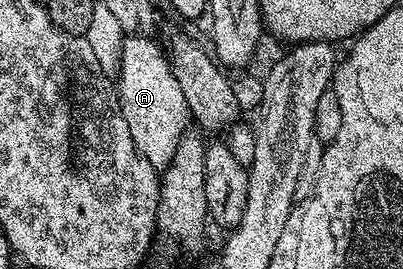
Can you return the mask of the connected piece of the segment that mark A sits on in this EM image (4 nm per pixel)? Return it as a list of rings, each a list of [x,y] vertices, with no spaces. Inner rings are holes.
[[[148,35],[125,36],[118,70],[118,96],[120,110],[126,119],[126,127],[130,127],[130,135],[134,139],[137,151],[160,171],[174,159],[174,151],[178,151],[178,143],[189,128],[190,114],[186,107],[186,95],[182,95],[182,87],[178,87],[178,79],[172,73],[172,66],[167,56],[162,49],[160,53],[159,47],[151,41],[152,39]]]

